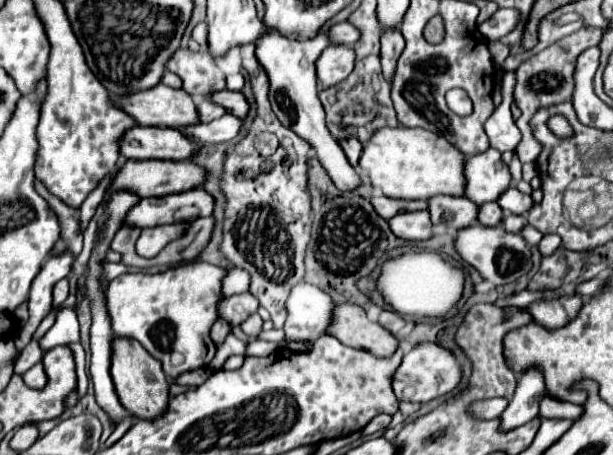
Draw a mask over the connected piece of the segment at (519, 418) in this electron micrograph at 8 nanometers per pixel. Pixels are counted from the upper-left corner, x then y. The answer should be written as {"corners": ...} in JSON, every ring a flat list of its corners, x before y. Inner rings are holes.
{"corners":[[528,367,524,373,518,375,516,393,510,399,506,411,500,415,502,429,514,429,538,417,538,407,544,397,548,397,548,393,542,369]]}

